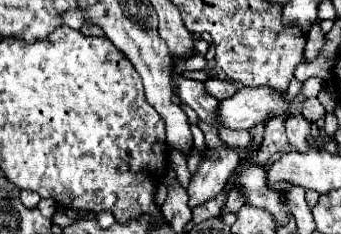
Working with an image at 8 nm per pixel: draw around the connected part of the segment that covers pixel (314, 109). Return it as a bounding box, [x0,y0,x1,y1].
[302,98,324,122]

